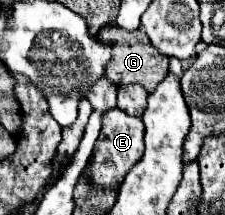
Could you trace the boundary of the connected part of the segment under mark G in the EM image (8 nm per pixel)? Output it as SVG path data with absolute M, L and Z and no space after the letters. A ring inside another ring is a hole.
M116 22L108 23L101 27L99 39L105 39L105 43L115 45L113 59L111 59L109 67L105 69L105 77L111 83L115 83L117 87L127 85L127 83L139 83L151 93L167 77L167 73L169 73L169 57L161 55L159 51L153 51L153 45L149 43L149 37L141 29L129 33L129 31L121 31Z

